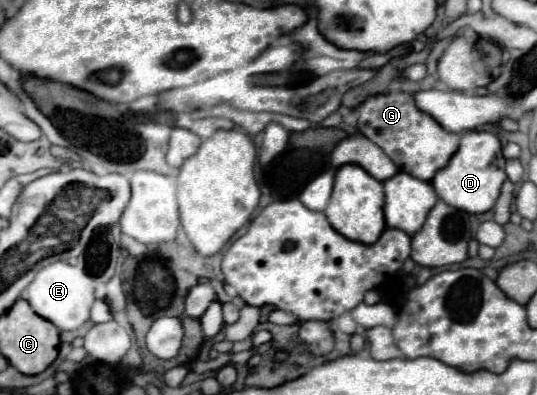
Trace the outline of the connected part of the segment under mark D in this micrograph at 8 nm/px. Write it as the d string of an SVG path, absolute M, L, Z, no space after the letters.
M465 131L459 149L453 153L451 161L435 173L431 185L435 187L439 199L447 201L447 205L477 215L495 205L505 179L507 175L505 159L501 155L501 141L489 131Z

